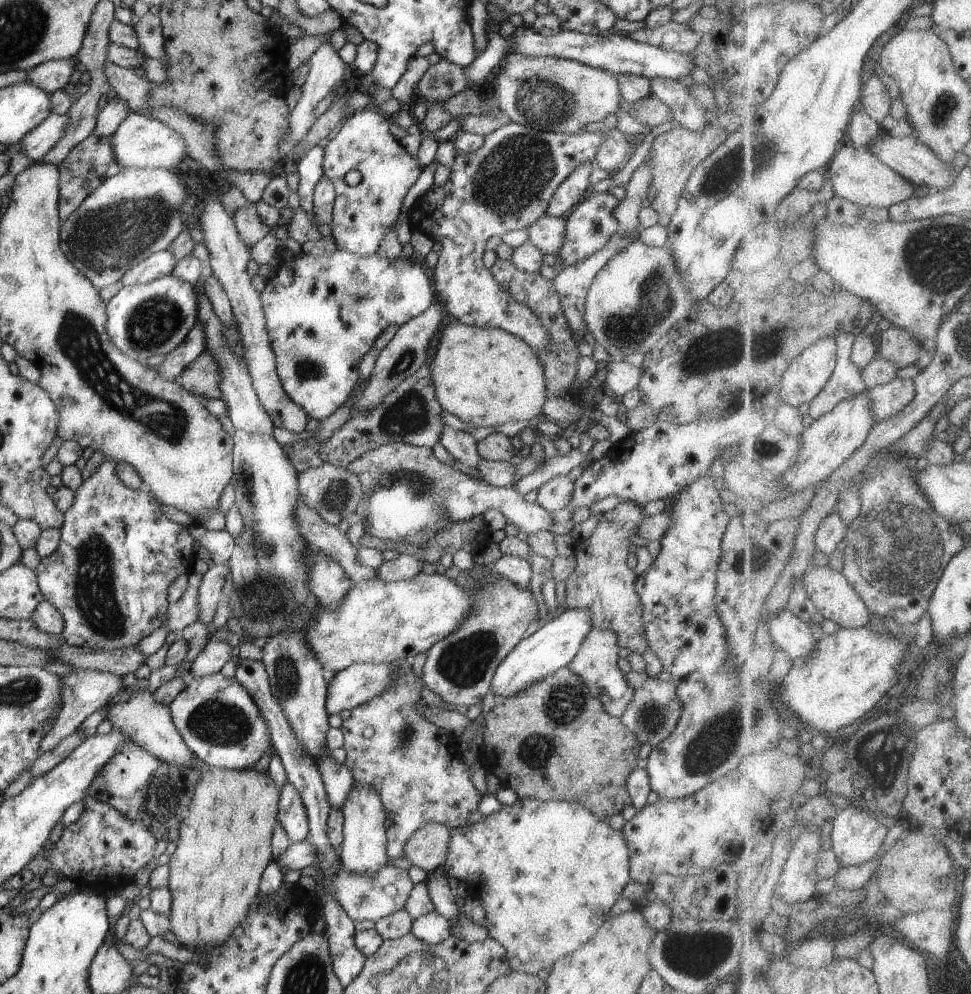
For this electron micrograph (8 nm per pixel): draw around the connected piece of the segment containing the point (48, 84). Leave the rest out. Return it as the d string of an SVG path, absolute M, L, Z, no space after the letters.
M60 59L39 64L27 71L26 80L52 95L70 82L74 72L73 62L73 59Z

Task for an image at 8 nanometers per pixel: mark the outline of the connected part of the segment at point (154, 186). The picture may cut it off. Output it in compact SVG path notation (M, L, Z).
M122 169L105 180L59 228L60 248L66 258L98 289L118 282L127 269L136 266L158 251L166 251L170 243L185 229L180 212L186 187L180 177L168 169Z

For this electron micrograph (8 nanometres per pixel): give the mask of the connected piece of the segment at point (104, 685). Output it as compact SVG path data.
M70 671L61 678L61 707L55 718L54 726L46 732L40 741L42 752L52 750L63 738L78 731L80 724L97 710L105 708L110 699L120 690L126 688L122 684L122 677L112 673L98 671Z

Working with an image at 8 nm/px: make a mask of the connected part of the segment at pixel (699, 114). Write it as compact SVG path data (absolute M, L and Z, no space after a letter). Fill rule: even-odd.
M652 77L650 82L652 96L661 100L672 111L675 125L701 131L709 124L704 117L706 108L690 94L688 86L678 82L678 79L662 77Z

